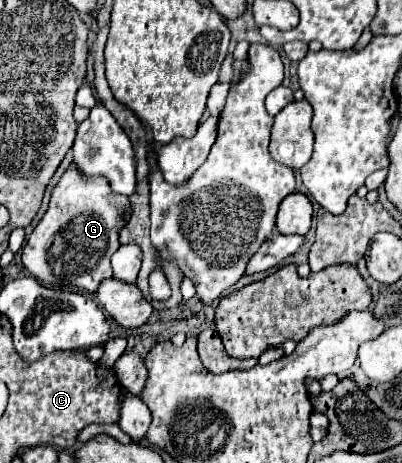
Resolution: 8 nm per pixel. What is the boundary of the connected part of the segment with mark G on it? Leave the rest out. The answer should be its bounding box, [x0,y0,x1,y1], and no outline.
[23,167,129,293]

